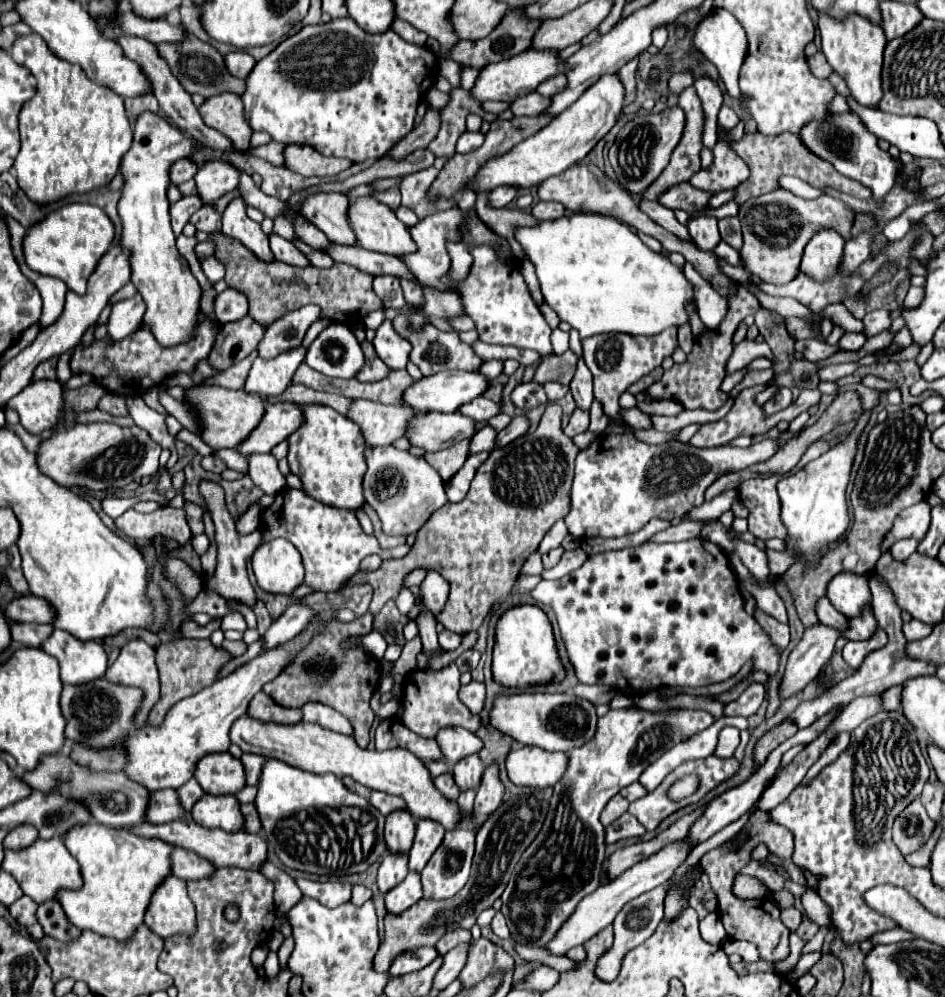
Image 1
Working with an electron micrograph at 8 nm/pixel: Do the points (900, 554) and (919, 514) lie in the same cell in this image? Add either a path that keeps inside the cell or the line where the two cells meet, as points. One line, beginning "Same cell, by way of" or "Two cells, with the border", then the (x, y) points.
Two cells, with the border (890, 551), (891, 546), (893, 546), (893, 544), (895, 542), (898, 542), (899, 540), (914, 538), (915, 540), (919, 541)

